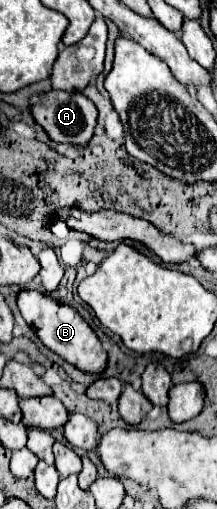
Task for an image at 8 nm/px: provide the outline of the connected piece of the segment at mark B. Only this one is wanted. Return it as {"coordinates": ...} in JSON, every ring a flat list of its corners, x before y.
{"coordinates":[[23,290,19,294,17,300,19,312,25,318,25,322,39,332,41,342,53,350,55,354,59,354,63,360,67,360,69,364,77,366,83,372,101,372,107,364,107,354,101,348,99,338,95,336,95,332,91,330,91,326,79,316,79,312,73,306,61,304,53,298,49,298,47,294,35,292,35,290]]}

